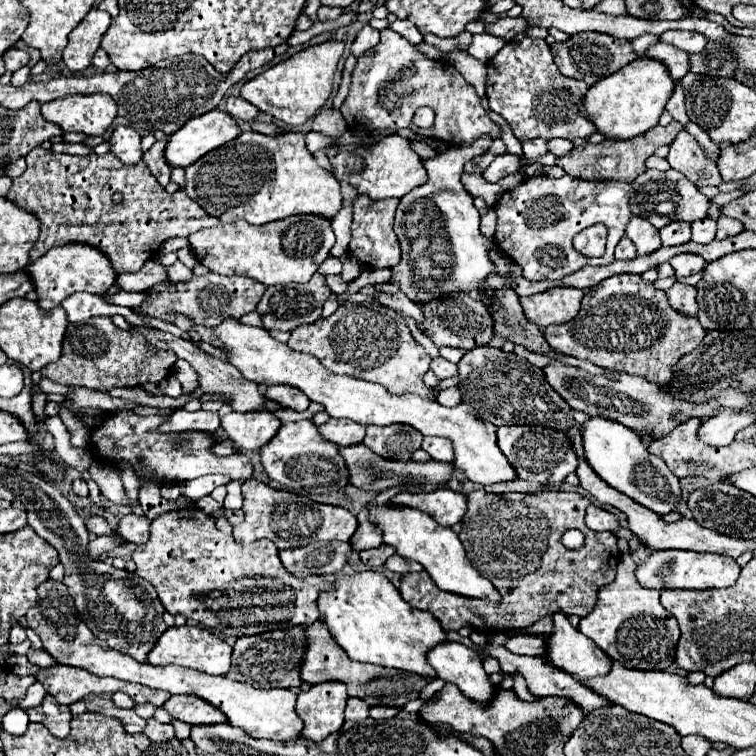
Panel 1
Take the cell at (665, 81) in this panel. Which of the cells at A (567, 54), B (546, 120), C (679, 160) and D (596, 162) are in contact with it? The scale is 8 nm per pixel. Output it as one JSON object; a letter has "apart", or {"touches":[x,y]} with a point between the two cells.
{"A":{"touches":[613,73]},"B":{"touches":[585,111]},"C":"apart","D":{"touches":[631,137]}}

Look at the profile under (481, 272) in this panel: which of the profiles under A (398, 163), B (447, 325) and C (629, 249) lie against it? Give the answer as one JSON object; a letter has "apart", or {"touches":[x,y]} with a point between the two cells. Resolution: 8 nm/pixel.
{"A":{"touches":[418,185]},"B":{"touches":[446,294]},"C":"apart"}

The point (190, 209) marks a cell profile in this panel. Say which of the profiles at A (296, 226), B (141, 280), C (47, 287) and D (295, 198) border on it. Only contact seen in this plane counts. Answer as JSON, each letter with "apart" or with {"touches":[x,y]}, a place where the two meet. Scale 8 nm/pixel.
{"A":{"touches":[202,229]},"B":{"touches":[141,266]},"C":{"touches":[83,243]},"D":{"touches":[200,205]}}

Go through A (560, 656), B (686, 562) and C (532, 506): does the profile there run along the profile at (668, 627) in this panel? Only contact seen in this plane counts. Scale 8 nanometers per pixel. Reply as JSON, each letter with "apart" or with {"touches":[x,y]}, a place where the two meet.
{"A":{"touches":[594,642]},"B":{"touches":[641,584]},"C":{"touches":[602,587]}}

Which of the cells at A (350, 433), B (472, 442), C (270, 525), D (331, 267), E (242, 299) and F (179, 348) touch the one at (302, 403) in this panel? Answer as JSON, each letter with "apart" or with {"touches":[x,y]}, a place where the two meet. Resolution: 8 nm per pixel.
{"A":"apart","B":{"touches":[294,388]},"C":"apart","D":"apart","E":"apart","F":{"touches":[273,400]}}

